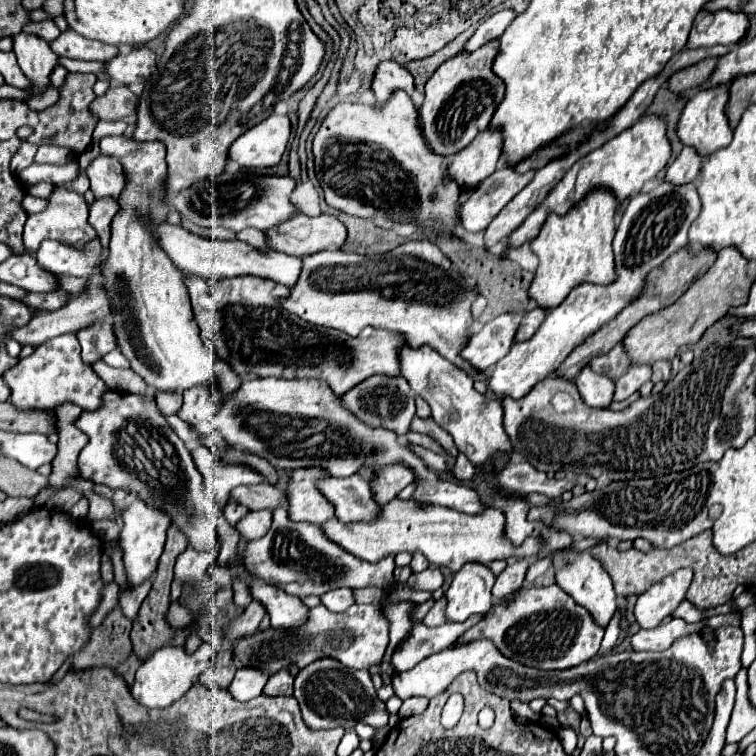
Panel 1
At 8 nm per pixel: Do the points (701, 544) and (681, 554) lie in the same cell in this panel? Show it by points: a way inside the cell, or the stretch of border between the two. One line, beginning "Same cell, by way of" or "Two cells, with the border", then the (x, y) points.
Same cell, by way of (688, 547)

